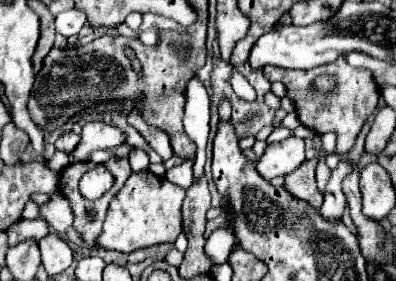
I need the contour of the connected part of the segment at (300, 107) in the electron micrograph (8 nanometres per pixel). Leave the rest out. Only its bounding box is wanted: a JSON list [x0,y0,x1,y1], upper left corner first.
[263,57,379,155]

